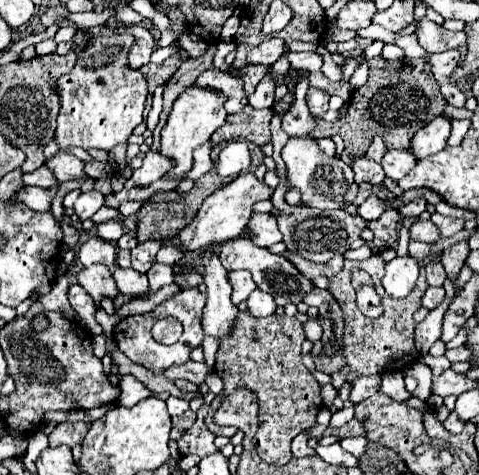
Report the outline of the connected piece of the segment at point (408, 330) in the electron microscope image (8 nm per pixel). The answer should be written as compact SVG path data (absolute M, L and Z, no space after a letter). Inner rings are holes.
M373 252L367 260L345 260L345 268L339 274L329 278L329 292L333 294L333 298L337 300L337 304L343 310L343 322L345 322L343 350L337 356L333 356L333 360L323 358L323 354L315 356L317 370L327 372L327 370L341 370L343 366L349 366L351 372L355 372L355 374L385 374L389 370L405 370L407 366L411 366L411 362L415 362L419 358L419 352L417 352L415 342L413 342L413 332L415 332L413 314L421 306L421 296L427 290L425 270L421 268L421 276L417 280L417 286L403 300L395 300L383 290L383 286L381 286L383 276L385 276L385 262L383 262L379 252ZM355 268L363 268L365 272L371 274L373 282L379 284L379 296L383 298L383 308L385 308L379 318L363 316L355 304L355 292L353 292L351 278L349 278Z

